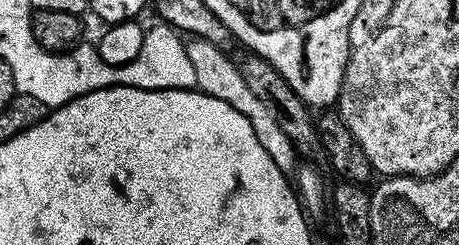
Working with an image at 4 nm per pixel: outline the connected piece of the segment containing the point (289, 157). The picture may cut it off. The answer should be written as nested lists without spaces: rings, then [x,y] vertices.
[[[189,38],[186,46],[190,57],[190,66],[194,68],[196,87],[201,93],[210,97],[218,97],[218,101],[226,101],[226,105],[230,105],[230,109],[238,109],[238,113],[242,113],[242,117],[246,117],[246,121],[250,121],[250,129],[254,129],[254,137],[258,137],[262,149],[266,149],[266,153],[270,153],[270,157],[274,157],[274,165],[278,165],[278,169],[282,169],[286,173],[295,172],[298,166],[298,152],[295,145],[290,141],[290,137],[286,137],[286,133],[282,133],[282,125],[278,125],[278,121],[274,121],[274,113],[270,113],[270,109],[266,109],[265,103],[258,98],[258,93],[254,93],[246,85],[246,80],[243,79],[240,72],[239,62],[235,58],[232,60],[225,48],[214,45],[205,39]]]

